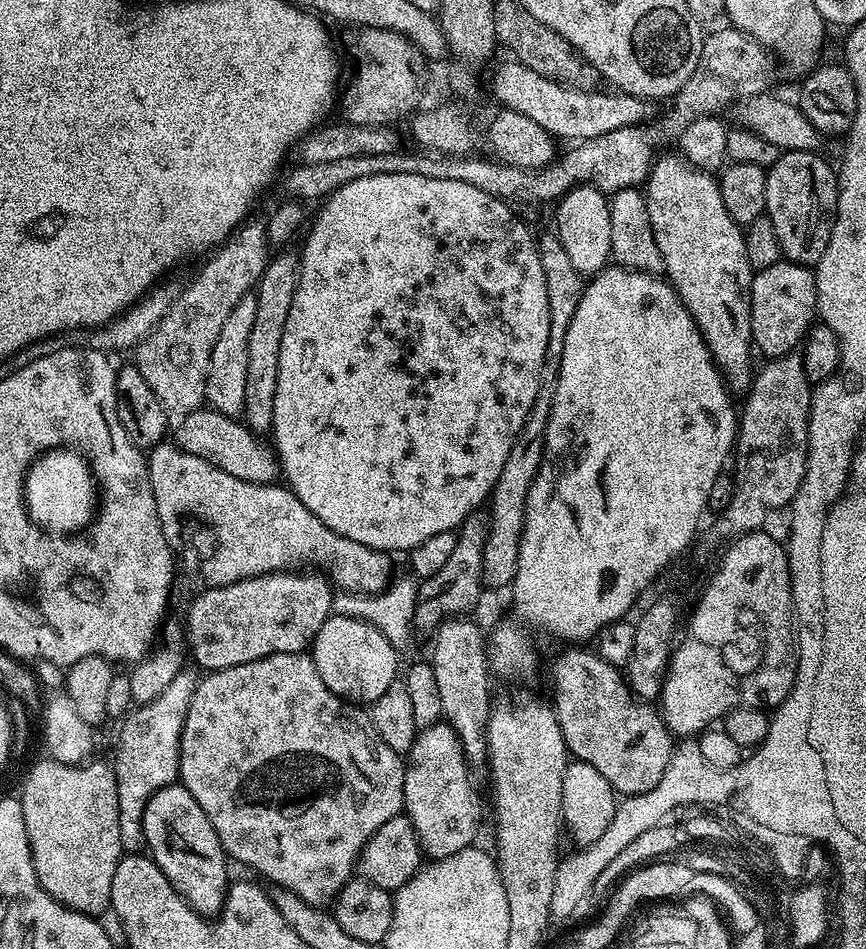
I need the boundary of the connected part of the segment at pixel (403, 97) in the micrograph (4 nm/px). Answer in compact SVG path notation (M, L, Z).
M360 28L348 40L348 52L360 63L360 69L352 80L348 89L343 89L339 97L339 107L344 107L343 119L351 125L357 124L387 124L395 125L395 120L400 120L404 115L417 111L416 103L420 100L420 79L424 76L425 57L421 56L418 49L409 42L402 34L382 30L381 28Z

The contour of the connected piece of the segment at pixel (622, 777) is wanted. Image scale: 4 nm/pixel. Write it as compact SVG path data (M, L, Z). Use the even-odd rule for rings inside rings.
M574 646L566 650L550 668L550 684L552 705L569 753L579 763L594 766L619 795L637 796L654 789L665 776L675 752L674 737L663 715L655 705L641 701L632 694L627 679L617 665L606 662L597 653L589 654L586 648Z

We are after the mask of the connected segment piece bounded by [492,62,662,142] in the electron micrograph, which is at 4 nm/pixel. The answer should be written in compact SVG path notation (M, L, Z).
M511 63L498 65L492 76L492 96L497 100L497 105L518 114L526 114L526 118L538 122L542 130L561 141L579 142L610 134L610 130L648 126L661 115L662 104L659 100L647 100L615 90L604 92L605 90L568 88L550 78L542 78L542 74L534 74L534 70L530 70L525 64Z

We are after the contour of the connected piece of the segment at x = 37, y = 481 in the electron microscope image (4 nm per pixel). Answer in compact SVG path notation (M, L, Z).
M52 454L44 458L30 476L28 498L32 514L54 528L72 528L78 524L100 524L98 510L94 510L94 498L88 474L82 466L86 460L74 458L78 454Z

